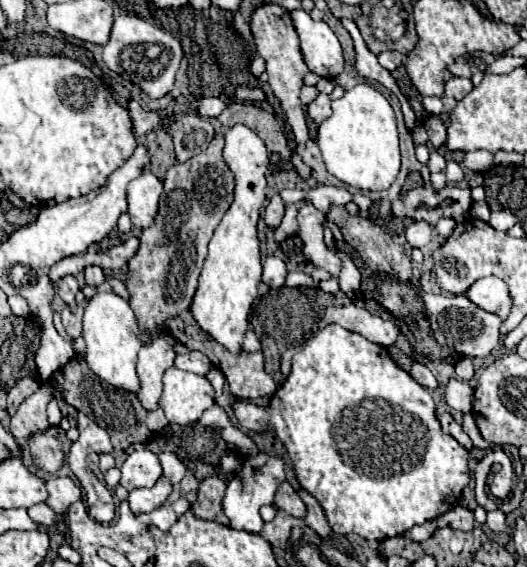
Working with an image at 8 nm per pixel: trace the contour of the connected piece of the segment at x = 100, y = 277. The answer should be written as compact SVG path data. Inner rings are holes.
M86 266L84 274L86 274L86 284L100 286L104 282L104 272L102 272L100 266Z

